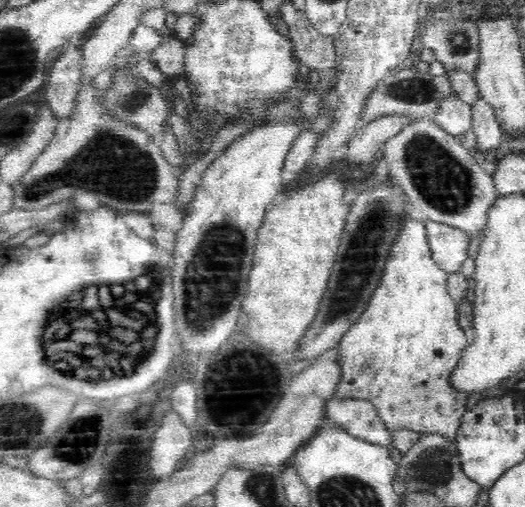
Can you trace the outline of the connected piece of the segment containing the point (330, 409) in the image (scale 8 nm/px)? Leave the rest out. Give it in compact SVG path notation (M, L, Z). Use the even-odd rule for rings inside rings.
M333 395L325 403L325 415L346 433L373 445L392 447L392 431L386 427L375 406L365 399L342 399Z

